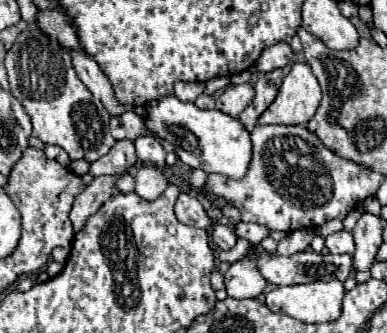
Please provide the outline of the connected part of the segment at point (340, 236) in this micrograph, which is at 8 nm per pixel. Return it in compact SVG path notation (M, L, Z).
M339 231L329 237L325 237L325 245L331 253L349 253L353 255L355 245L353 245L353 235L349 231Z

